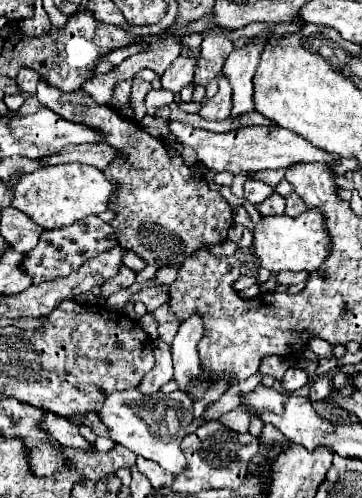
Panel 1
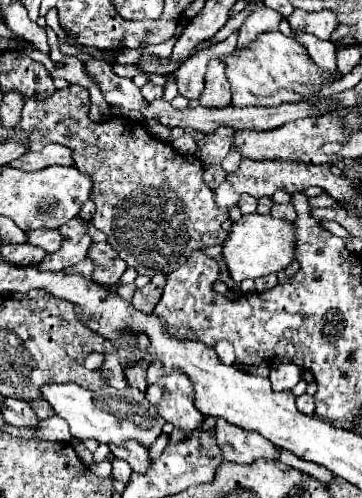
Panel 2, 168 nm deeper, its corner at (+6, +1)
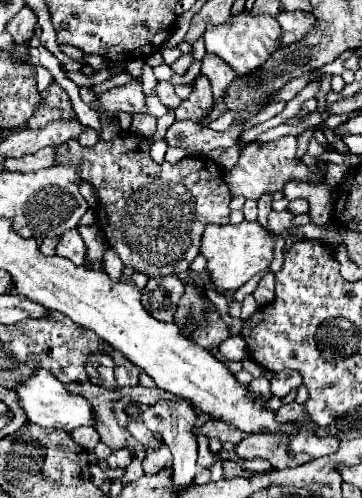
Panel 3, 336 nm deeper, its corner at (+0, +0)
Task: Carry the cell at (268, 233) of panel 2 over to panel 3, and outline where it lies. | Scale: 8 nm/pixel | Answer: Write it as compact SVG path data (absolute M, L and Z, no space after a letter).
M242 221L240 225L208 225L202 235L200 255L206 257L206 271L218 291L236 291L250 277L270 267L274 257L274 235L262 229L256 221Z

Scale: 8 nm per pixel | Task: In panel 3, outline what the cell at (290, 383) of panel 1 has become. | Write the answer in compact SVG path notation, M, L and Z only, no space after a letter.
M284 369L280 373L276 373L272 377L272 393L276 397L284 397L288 395L290 391L298 389L302 385L302 379L300 379L300 373L292 371L292 369Z

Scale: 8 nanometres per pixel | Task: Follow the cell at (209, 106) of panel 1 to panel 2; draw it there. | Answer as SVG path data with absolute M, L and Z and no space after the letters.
M212 60L206 72L206 88L200 96L200 104L206 108L226 108L232 104L230 84L226 78L226 64L222 60Z

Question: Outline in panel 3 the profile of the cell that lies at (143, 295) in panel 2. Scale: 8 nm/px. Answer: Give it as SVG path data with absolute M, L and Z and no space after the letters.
M176 275L148 279L146 287L142 289L142 305L154 319L164 323L174 323L174 315L182 295L184 295L184 285Z

